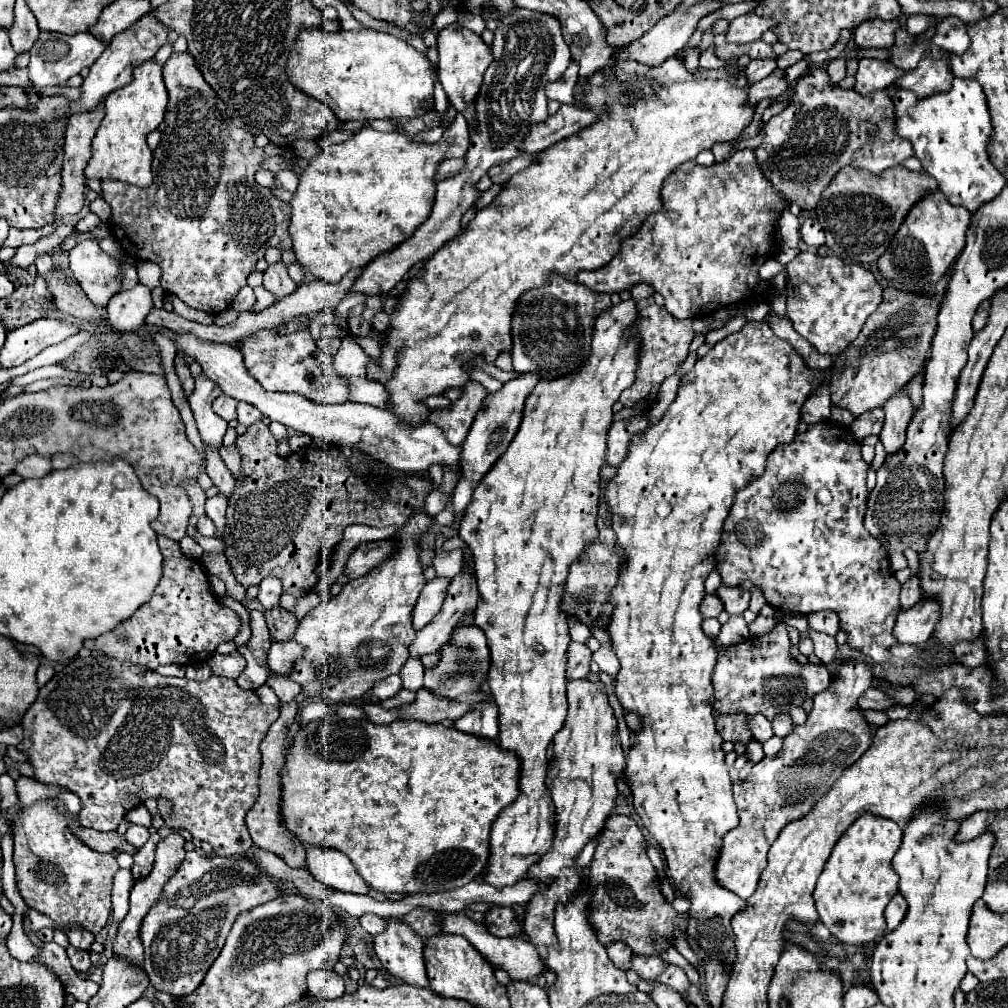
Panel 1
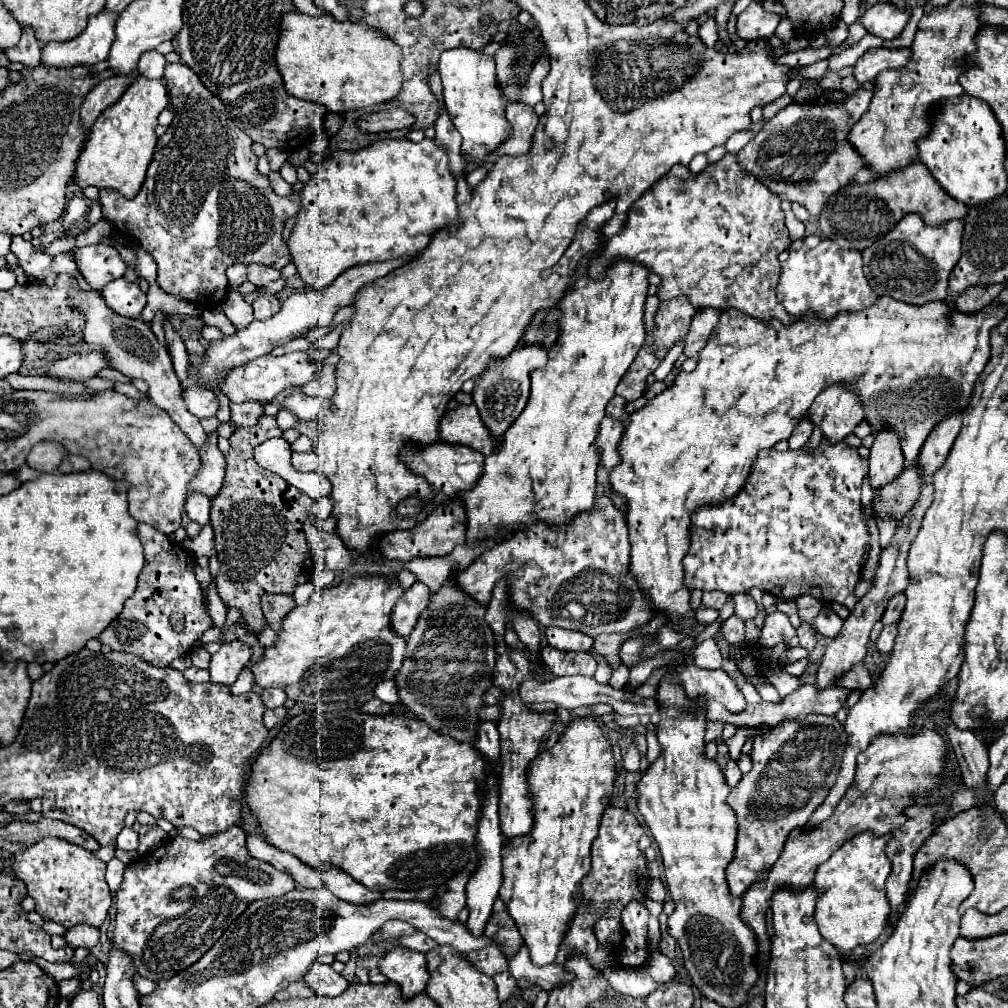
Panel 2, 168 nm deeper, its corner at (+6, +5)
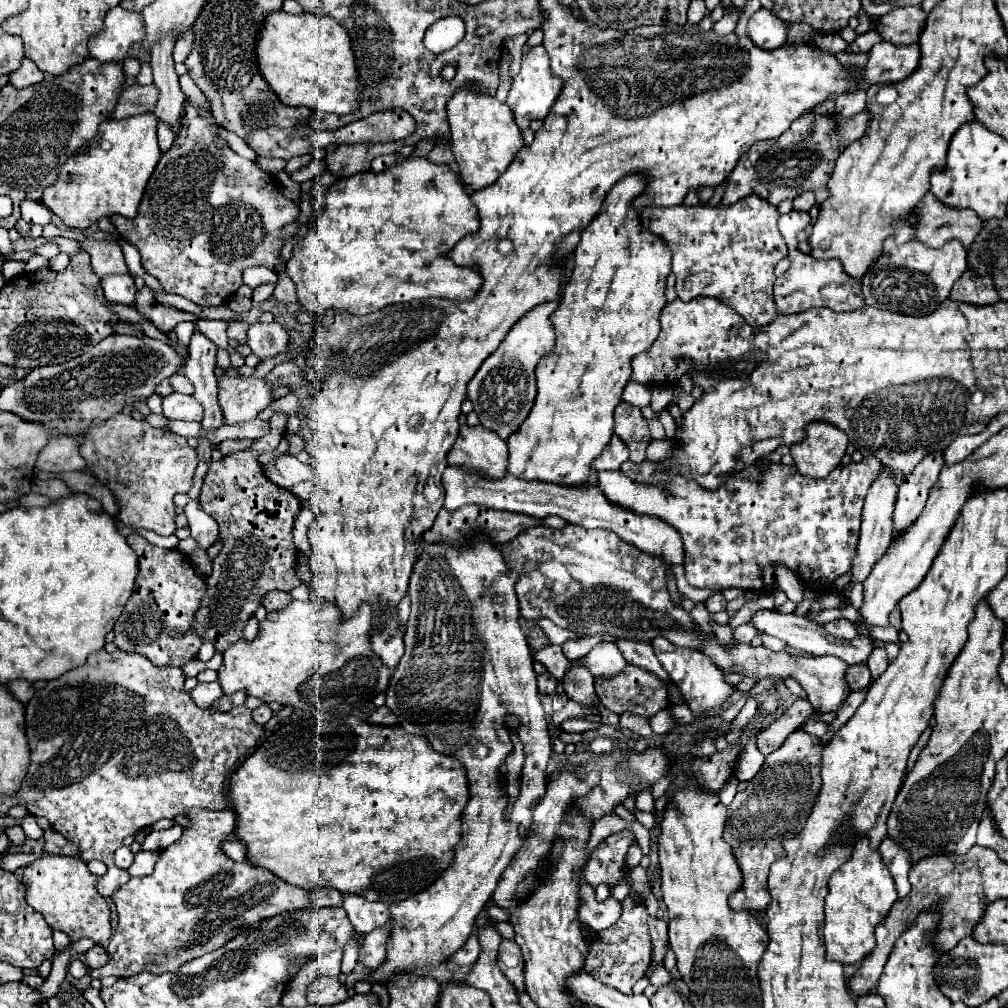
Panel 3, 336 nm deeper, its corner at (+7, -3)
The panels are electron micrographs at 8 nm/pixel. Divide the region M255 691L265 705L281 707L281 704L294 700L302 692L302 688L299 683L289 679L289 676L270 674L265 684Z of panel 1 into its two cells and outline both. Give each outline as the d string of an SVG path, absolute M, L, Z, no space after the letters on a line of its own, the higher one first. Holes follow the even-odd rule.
M270 674L265 685L268 685L268 687L274 690L276 696L280 698L281 704L289 703L302 692L299 683L295 683L294 680L289 679L289 676L285 675Z
M261 685L261 687L258 687L258 689L256 689L255 691L260 701L262 701L262 703L264 703L265 705L281 707L280 698L276 696L274 690L271 687L268 687L268 685Z

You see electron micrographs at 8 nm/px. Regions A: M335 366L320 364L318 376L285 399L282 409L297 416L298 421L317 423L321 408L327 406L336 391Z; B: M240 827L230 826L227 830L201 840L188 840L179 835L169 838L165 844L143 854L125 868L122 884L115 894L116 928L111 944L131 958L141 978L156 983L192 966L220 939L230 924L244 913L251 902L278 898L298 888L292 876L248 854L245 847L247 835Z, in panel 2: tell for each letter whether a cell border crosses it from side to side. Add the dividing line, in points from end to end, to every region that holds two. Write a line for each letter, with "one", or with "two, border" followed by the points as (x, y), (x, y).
A: two, border (300, 388), (307, 395), (323, 398), (328, 401)
B: one

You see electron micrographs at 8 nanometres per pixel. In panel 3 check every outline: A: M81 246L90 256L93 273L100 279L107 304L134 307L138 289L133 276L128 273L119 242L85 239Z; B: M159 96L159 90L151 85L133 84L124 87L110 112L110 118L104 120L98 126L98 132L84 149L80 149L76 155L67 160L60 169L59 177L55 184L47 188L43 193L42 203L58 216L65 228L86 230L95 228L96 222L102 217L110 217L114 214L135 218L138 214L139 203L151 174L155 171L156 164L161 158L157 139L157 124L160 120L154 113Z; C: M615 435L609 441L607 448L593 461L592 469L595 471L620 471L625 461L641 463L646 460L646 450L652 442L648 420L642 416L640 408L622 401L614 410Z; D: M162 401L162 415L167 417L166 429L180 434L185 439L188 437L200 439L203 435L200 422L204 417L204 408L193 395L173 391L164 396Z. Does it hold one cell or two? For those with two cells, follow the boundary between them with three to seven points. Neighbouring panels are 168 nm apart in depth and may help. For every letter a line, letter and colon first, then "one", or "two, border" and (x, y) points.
A: two, border (128, 273), (105, 275), (100, 279)
B: two, border (153, 112), (144, 111), (119, 119), (110, 118)
C: two, border (615, 435), (628, 449), (629, 460)
D: two, border (167, 419), (197, 421), (199, 423)

